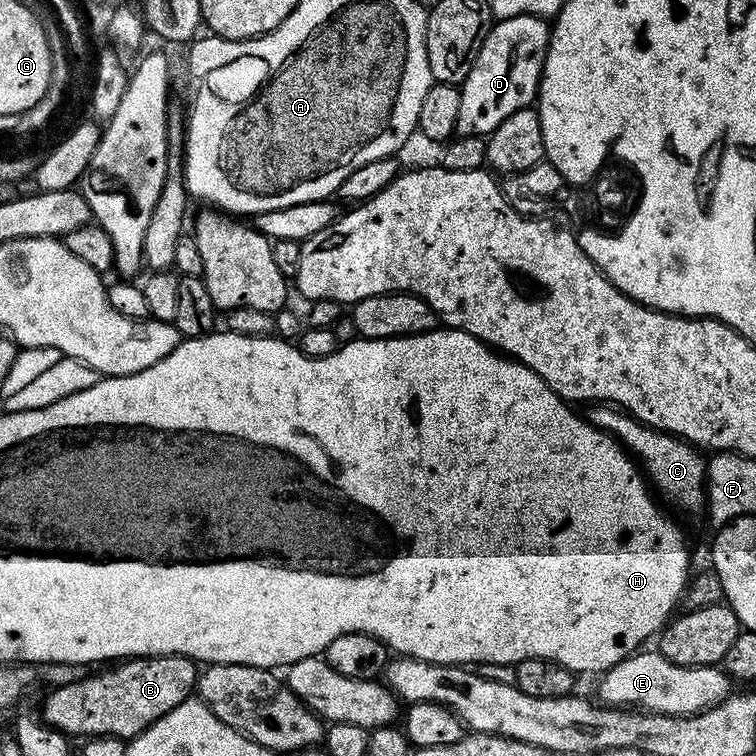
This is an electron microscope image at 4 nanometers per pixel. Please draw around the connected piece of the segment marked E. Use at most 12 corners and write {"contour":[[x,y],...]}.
{"contour":[[633,652],[599,677],[625,710],[693,716],[733,691],[723,667]]}

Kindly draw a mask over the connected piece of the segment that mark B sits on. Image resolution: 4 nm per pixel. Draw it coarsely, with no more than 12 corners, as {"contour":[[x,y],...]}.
{"contour":[[188,656],[53,687],[45,724],[128,742],[198,688]]}

